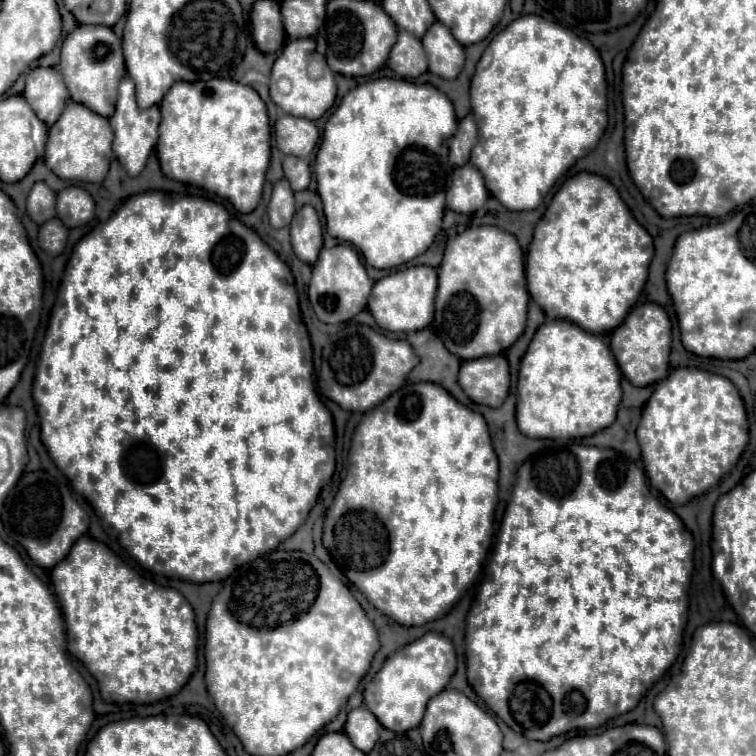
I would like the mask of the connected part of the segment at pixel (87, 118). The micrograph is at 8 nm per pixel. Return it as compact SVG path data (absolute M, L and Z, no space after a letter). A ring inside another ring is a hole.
M71 101L67 103L67 109L61 113L59 121L55 121L55 125L51 125L49 129L45 163L61 179L101 183L109 171L109 163L113 157L111 141L113 133L109 119L99 117L97 113L91 113L91 109L87 109L85 105Z

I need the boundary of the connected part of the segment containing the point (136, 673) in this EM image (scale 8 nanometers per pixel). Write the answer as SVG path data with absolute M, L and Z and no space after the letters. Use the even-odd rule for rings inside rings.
M89 535L77 539L71 553L53 567L51 581L67 625L67 649L97 679L103 701L157 703L175 695L187 683L197 665L197 625L193 607L179 591L145 581L107 545Z

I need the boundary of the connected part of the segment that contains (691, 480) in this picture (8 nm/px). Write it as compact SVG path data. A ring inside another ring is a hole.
M679 367L671 371L669 377L655 383L655 391L645 405L637 427L637 441L641 445L643 465L651 487L661 491L669 503L683 505L717 485L735 467L749 441L749 421L741 395L727 377L693 367Z

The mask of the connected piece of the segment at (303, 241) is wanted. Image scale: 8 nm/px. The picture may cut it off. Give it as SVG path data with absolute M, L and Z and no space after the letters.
M311 205L301 207L291 221L291 245L295 255L313 265L317 261L319 249L323 247L323 229L317 211Z

